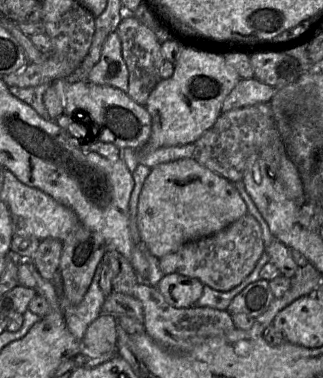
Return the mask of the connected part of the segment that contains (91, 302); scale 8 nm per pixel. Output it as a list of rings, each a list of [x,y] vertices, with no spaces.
[[[101,263],[95,271],[83,300],[75,307],[66,307],[64,309],[67,327],[72,335],[80,341],[90,323],[101,314],[101,308],[106,299],[99,287],[100,272]]]

